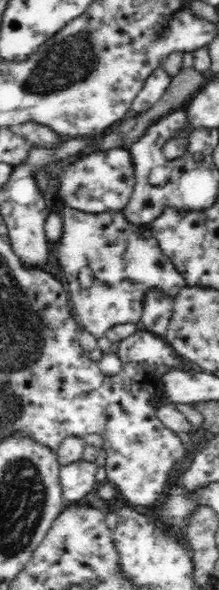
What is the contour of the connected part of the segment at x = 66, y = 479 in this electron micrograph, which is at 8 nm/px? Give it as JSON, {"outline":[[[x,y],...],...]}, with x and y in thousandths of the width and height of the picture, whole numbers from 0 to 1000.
{"outline":[[[374,778],[279,790],[269,814],[297,854],[356,851],[420,832],[429,822],[443,820],[438,795],[434,783],[397,783]]]}

